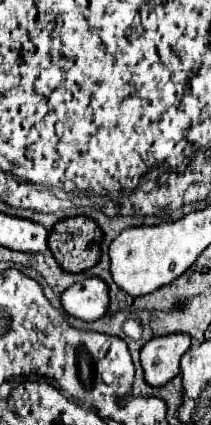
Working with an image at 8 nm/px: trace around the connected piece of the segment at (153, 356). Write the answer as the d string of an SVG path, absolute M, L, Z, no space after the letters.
M168 334L152 338L140 350L140 362L146 382L150 386L164 386L176 374L180 374L180 358L190 348L190 336Z

